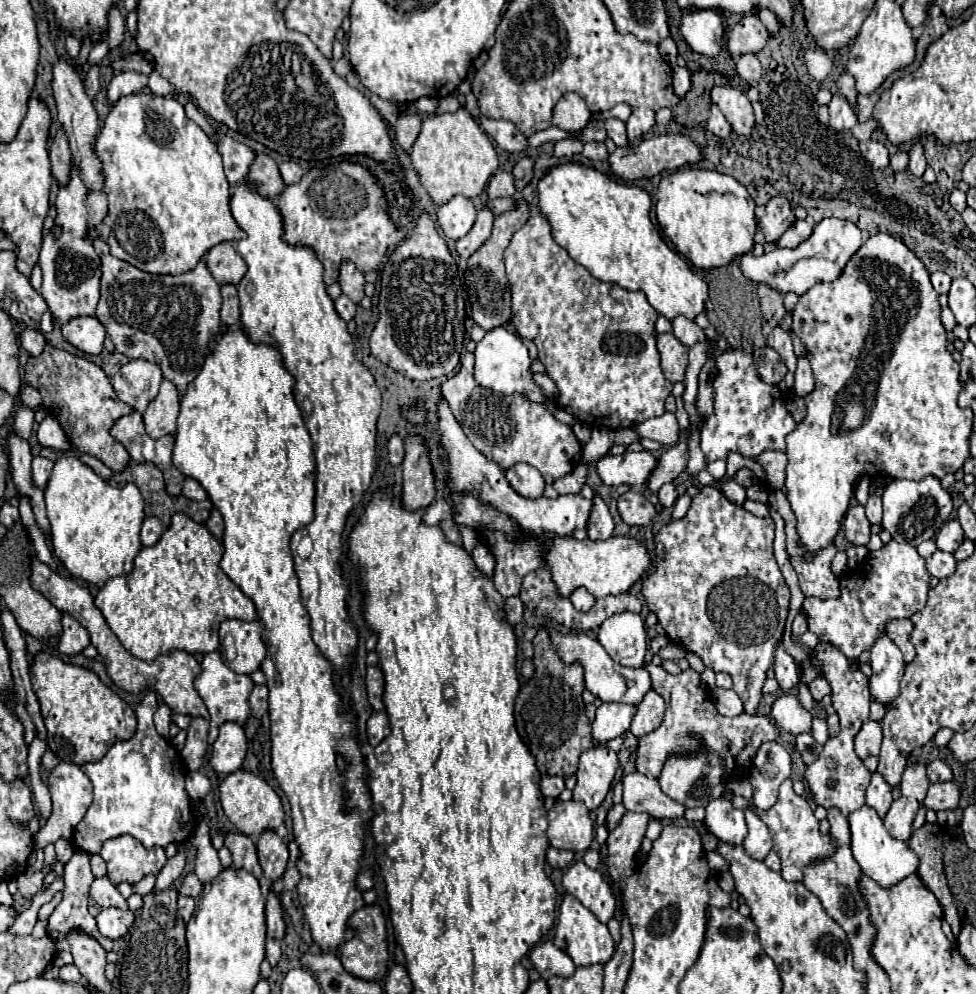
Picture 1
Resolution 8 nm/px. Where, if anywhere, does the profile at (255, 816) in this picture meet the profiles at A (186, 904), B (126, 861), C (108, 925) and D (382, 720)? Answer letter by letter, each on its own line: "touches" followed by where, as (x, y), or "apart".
A: apart
B: apart
C: apart
D: apart

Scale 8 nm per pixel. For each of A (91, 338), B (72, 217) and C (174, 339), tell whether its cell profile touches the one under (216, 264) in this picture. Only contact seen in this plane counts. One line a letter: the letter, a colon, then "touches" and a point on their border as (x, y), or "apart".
A: apart
B: apart
C: touches (210, 271)

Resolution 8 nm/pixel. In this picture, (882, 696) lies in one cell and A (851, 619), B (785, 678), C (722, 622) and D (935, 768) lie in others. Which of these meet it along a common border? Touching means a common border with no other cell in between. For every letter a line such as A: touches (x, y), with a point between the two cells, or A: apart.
A: touches (876, 637)
B: apart
C: apart
D: apart

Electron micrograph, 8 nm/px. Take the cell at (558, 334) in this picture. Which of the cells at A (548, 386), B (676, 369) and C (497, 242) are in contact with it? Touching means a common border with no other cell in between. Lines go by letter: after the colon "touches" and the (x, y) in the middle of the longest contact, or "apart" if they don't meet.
A: touches (556, 385)
B: touches (659, 362)
C: touches (505, 267)

